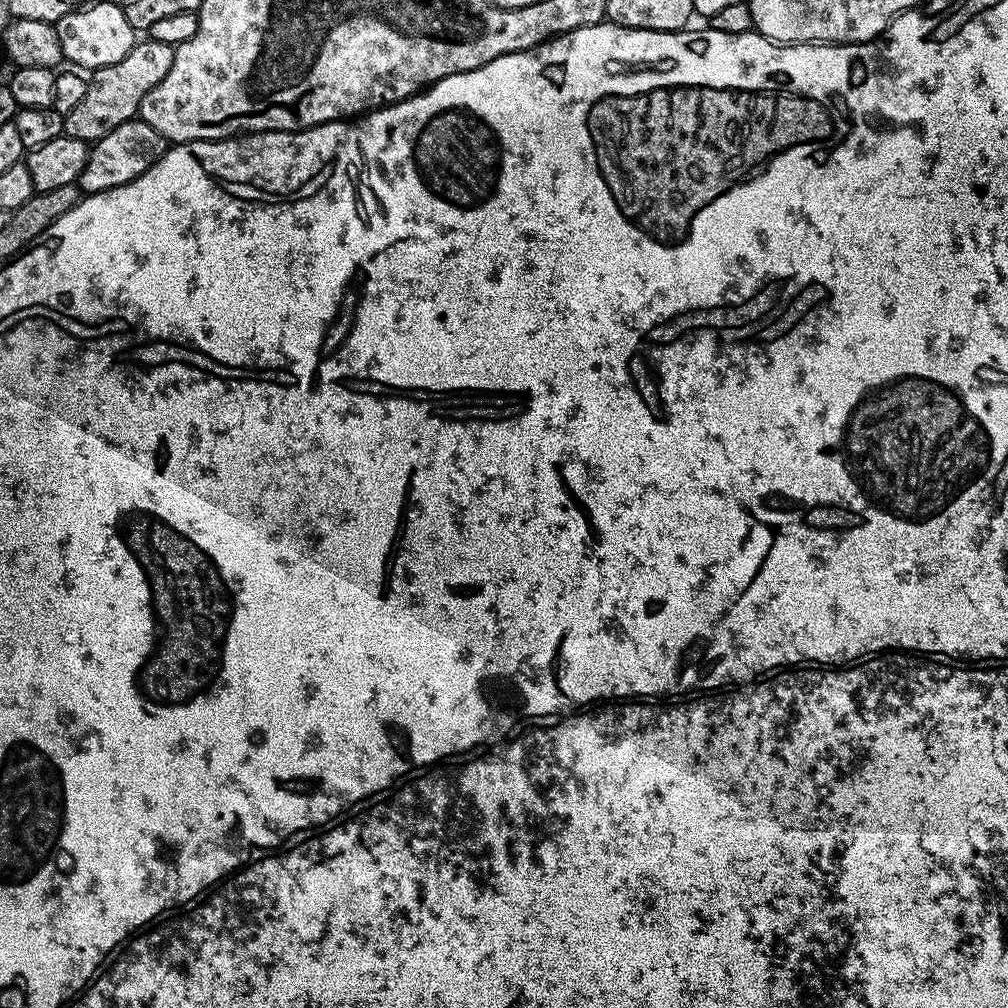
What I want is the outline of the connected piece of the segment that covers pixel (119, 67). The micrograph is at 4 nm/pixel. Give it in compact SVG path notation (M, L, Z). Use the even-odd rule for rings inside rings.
M144 38L136 42L128 56L113 65L104 65L95 69L88 76L86 95L82 102L74 106L64 118L64 135L95 142L106 138L114 126L122 126L122 122L133 119L142 106L142 98L170 74L170 66L174 66L175 47L166 42L158 42L151 38Z

